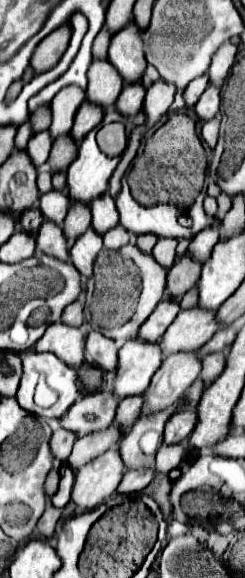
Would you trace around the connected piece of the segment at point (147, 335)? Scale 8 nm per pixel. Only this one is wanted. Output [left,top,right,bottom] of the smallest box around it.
[137,300,179,342]

